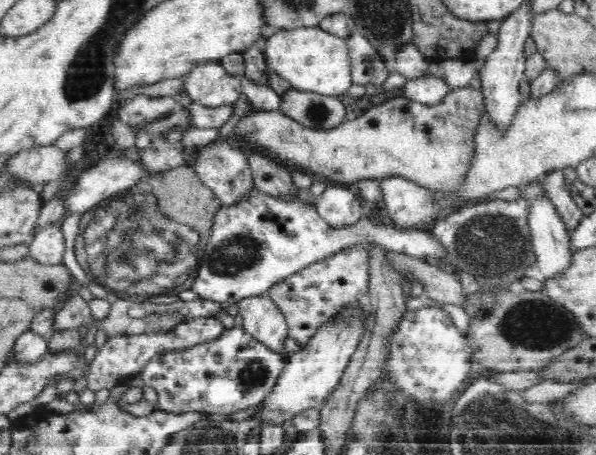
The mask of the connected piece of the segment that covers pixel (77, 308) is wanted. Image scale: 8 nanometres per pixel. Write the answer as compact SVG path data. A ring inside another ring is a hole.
M69 293L63 300L61 309L57 308L56 310L53 331L89 327L95 321L97 320L93 318L89 304L79 294Z

